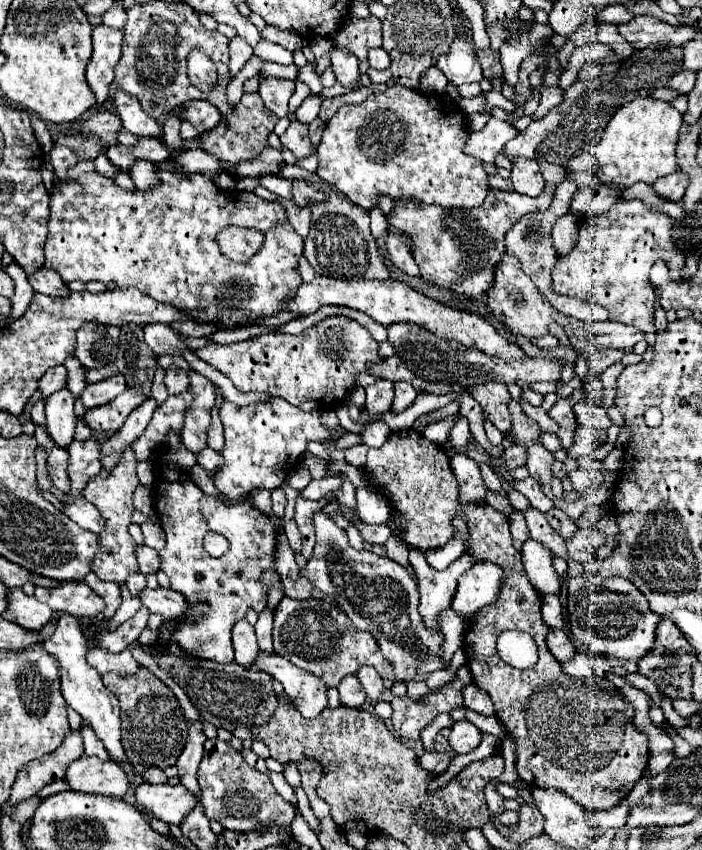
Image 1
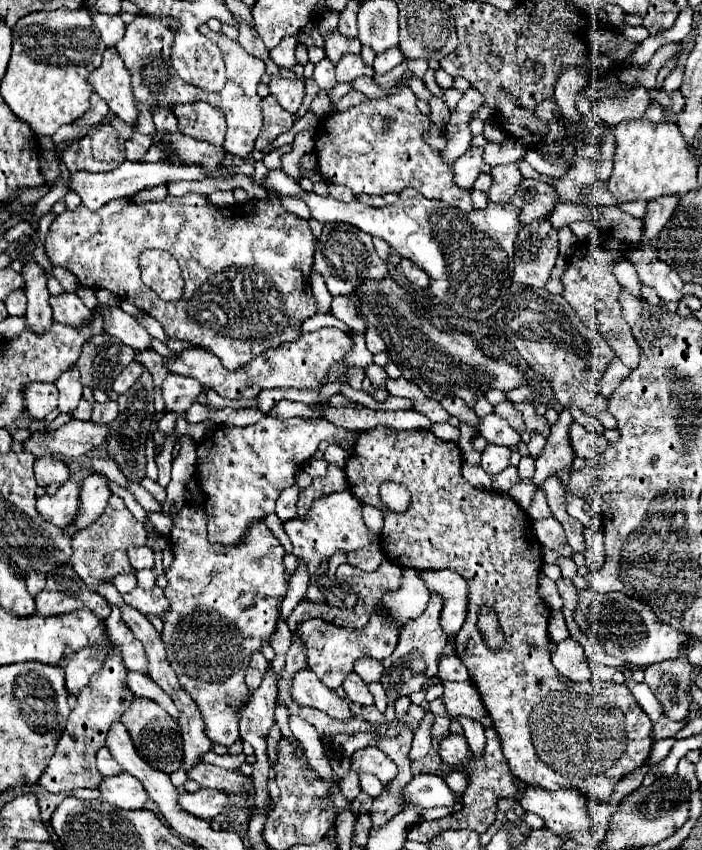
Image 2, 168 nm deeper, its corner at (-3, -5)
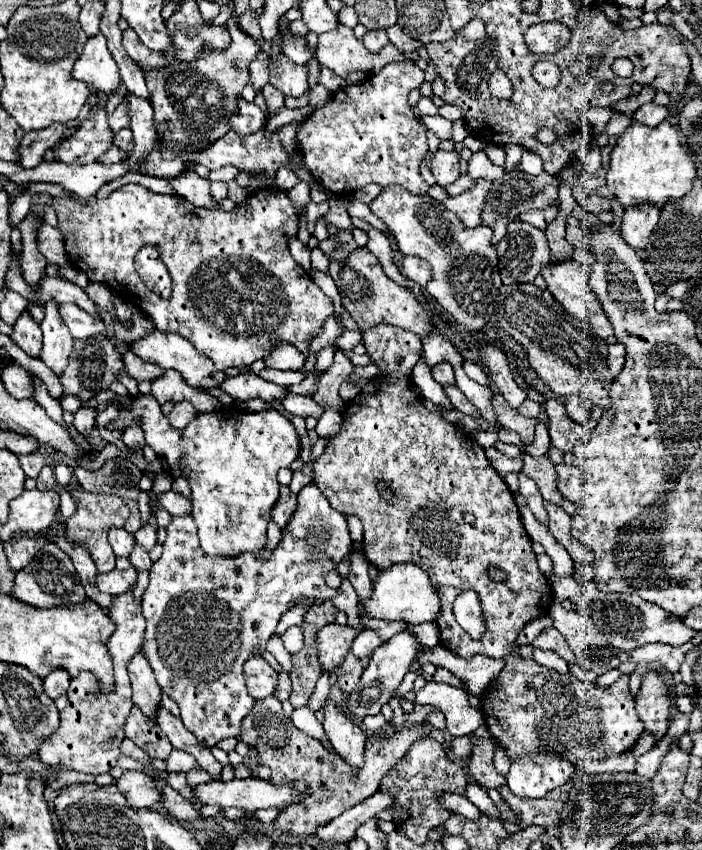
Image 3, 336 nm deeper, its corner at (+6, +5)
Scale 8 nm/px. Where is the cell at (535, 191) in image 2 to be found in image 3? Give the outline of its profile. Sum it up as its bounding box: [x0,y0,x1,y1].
[480,172,558,244]

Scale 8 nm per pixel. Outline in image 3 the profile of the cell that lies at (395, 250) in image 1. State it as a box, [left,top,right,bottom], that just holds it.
[402,256,432,286]

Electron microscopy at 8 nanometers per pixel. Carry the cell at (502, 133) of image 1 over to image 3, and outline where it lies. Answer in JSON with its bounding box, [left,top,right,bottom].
[430,150,460,186]

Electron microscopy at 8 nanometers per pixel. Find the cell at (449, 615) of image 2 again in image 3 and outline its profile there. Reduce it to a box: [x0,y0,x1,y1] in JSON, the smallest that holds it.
[360,564,440,622]

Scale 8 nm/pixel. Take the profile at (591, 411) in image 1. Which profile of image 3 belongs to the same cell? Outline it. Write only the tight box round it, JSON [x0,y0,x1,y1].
[566,396,592,424]

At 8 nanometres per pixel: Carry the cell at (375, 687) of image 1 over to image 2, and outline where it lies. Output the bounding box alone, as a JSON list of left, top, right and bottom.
[355,658,383,684]

